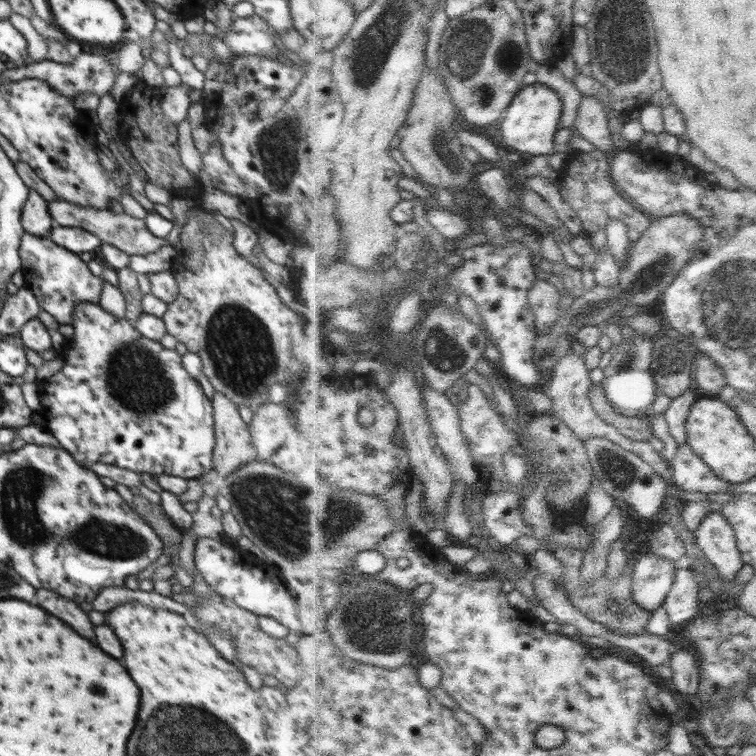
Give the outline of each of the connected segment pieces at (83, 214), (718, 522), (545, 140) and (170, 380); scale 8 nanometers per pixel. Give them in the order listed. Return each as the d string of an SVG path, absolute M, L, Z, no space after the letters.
M57 198L49 202L49 213L54 225L83 228L98 237L102 244L110 244L130 256L146 255L169 245L166 239L156 238L148 231L144 219L134 218L126 213L115 214L110 208L86 208Z
M720 511L708 513L696 536L700 550L714 564L720 576L733 584L744 568L745 560L729 518Z
M538 81L532 86L525 86L517 94L506 112L500 132L510 146L522 152L522 156L530 158L536 155L553 155L557 150L557 134L561 130L562 114L564 102L561 93Z
M78 304L74 308L72 321L74 328L73 336L66 342L60 356L64 360L63 368L46 380L46 386L42 390L41 409L39 414L44 419L44 427L51 431L62 446L73 456L73 459L82 466L92 463L109 464L127 468L131 471L142 473L149 472L154 476L169 474L185 479L200 479L202 476L213 476L213 452L215 447L215 420L213 404L211 399L206 397L199 382L192 378L182 366L181 355L175 349L165 348L160 341L150 340L143 337L138 330L128 323L126 318L118 318L103 310L99 304Z

